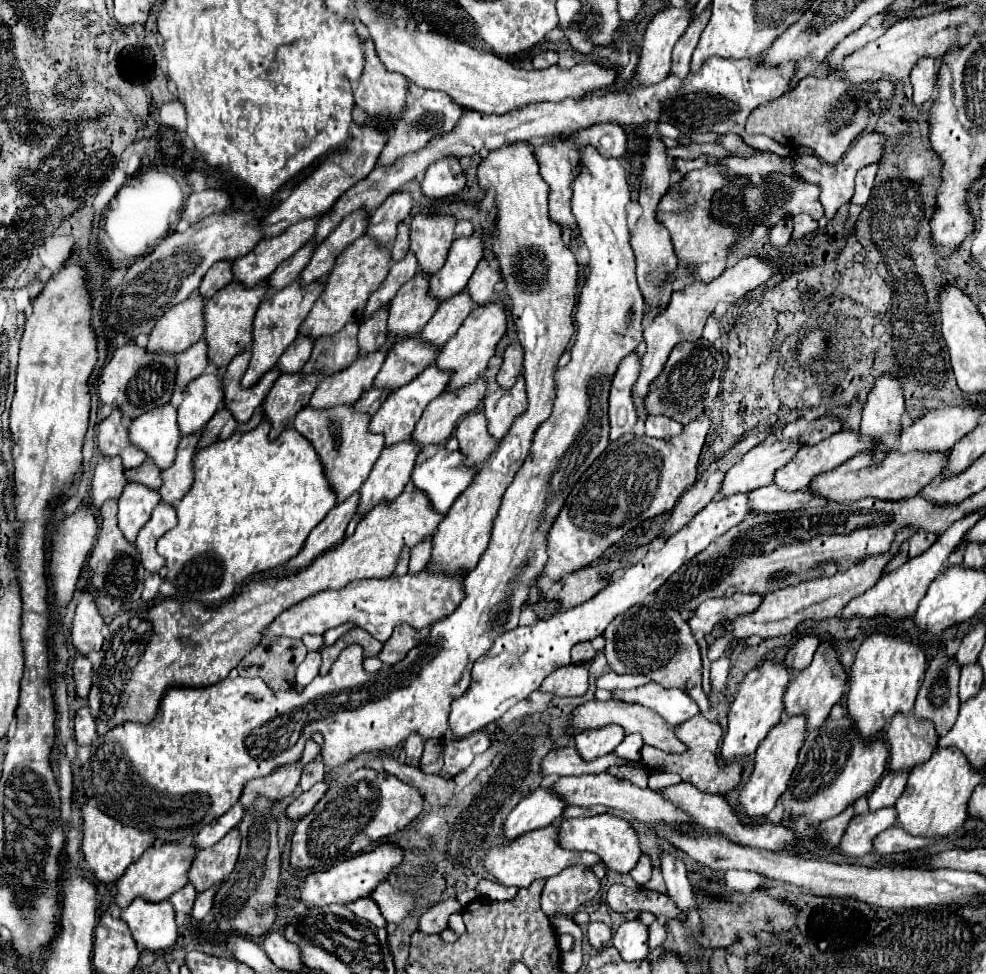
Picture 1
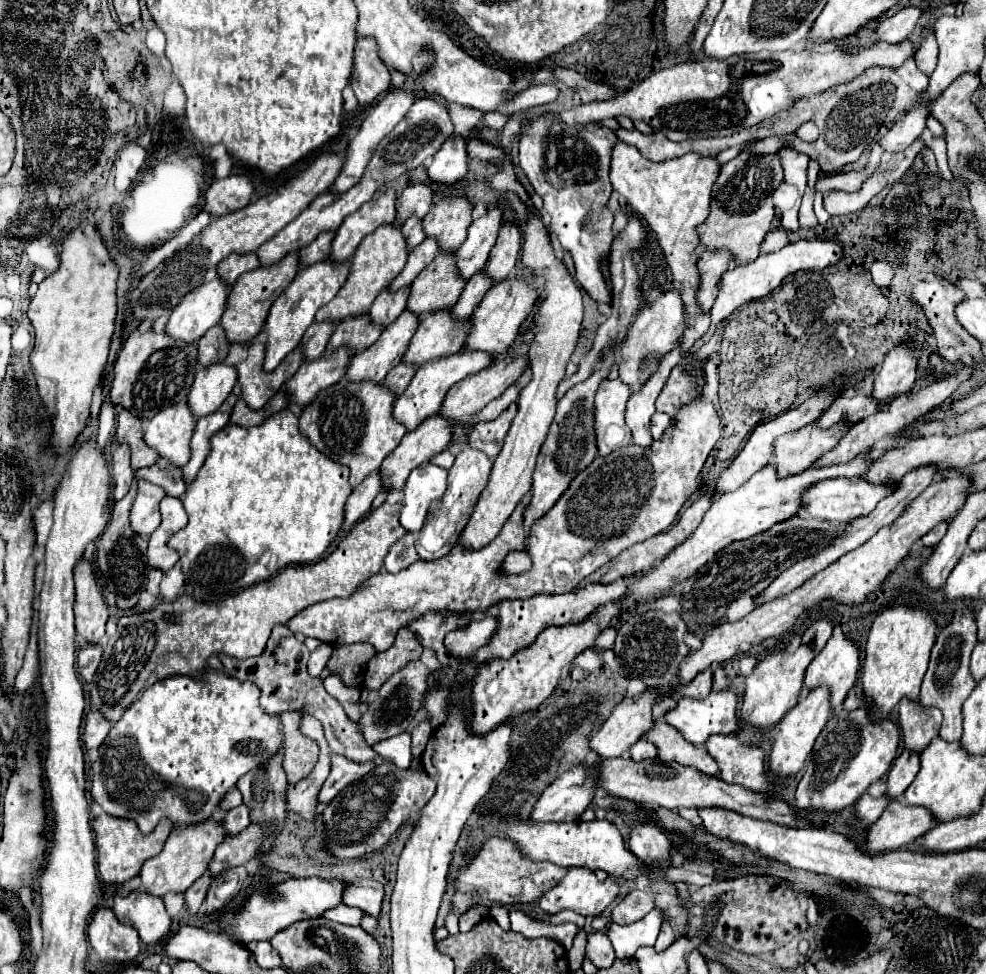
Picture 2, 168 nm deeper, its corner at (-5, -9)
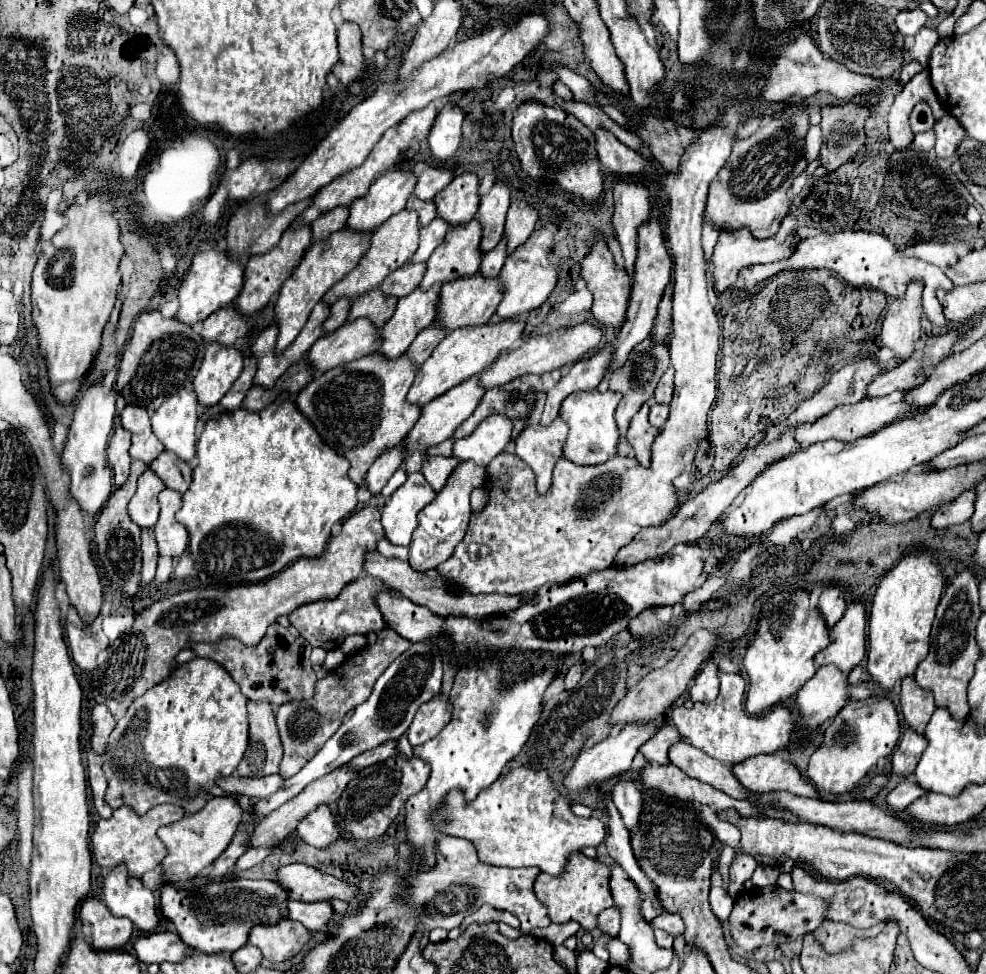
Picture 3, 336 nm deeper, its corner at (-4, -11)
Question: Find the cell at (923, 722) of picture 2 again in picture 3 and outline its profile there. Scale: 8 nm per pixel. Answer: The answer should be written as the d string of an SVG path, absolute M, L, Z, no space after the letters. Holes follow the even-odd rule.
M914 678L902 680L902 692L900 692L900 706L902 716L908 726L912 726L916 732L924 732L930 716L934 714L934 698L926 688L920 688Z

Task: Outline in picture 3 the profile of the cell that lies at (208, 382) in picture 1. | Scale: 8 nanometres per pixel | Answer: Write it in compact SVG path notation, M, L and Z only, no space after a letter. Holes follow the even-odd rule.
M208 344L194 378L194 392L204 406L216 406L242 372L242 354L234 346Z

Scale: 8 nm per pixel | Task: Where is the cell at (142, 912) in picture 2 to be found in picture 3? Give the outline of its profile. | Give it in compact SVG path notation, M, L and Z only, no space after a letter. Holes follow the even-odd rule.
M122 864L104 876L102 898L114 916L130 918L142 932L152 932L160 920L152 890L130 876Z

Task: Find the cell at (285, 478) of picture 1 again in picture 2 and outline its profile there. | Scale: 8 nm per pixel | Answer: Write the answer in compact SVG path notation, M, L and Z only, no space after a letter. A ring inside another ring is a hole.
M287 408L273 414L261 426L229 426L211 438L211 452L197 478L187 486L183 506L189 524L179 530L169 546L179 554L185 576L185 592L197 602L215 602L245 586L263 582L287 566L315 562L343 522L343 508L351 494L349 468L329 460L299 432L297 416Z

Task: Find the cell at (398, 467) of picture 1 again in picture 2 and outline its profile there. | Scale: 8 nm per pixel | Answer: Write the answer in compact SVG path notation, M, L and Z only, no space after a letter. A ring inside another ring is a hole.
M435 414L435 416L427 418L423 424L419 424L413 432L405 434L403 440L401 440L401 444L381 464L379 476L381 476L383 490L387 490L387 492L403 490L403 486L405 486L405 482L407 482L407 478L409 478L409 474L411 474L413 468L427 464L435 454L439 454L441 450L447 448L449 440L451 440L451 428L453 426L445 418L441 418L439 414Z

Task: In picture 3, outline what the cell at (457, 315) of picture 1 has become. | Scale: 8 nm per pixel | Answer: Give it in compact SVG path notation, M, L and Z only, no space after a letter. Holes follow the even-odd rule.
M504 238L500 240L500 244L496 244L496 248L492 248L492 252L486 252L484 260L482 260L482 266L480 266L480 272L484 276L490 276L490 278L496 278L504 266L504 260L508 256L508 250L504 248Z

